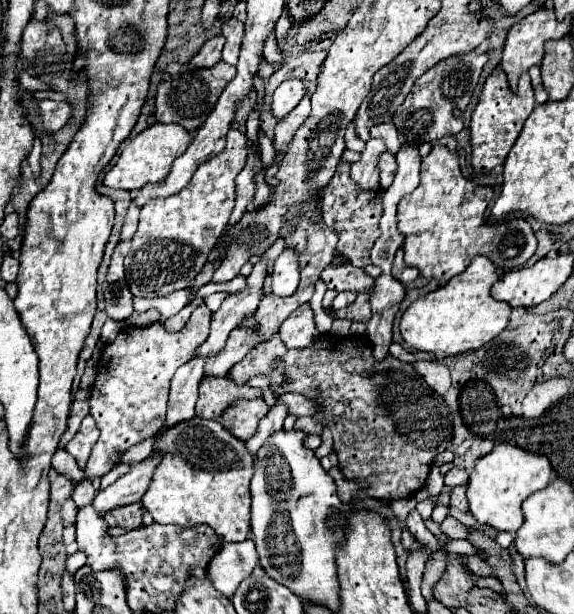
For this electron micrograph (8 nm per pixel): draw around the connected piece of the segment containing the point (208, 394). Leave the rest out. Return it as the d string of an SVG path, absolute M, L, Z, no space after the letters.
M203 378L199 384L199 400L197 400L197 416L215 420L231 406L233 400L239 398L255 398L263 394L259 388L251 386L235 386L229 378Z

